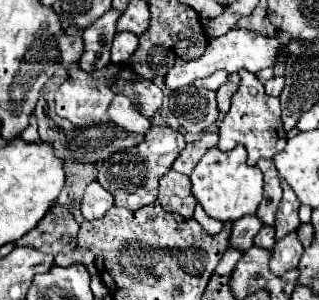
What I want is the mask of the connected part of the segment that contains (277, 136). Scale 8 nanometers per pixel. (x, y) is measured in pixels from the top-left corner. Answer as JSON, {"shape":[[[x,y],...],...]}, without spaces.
{"shape":[[[246,69],[240,71],[238,91],[234,93],[232,107],[220,125],[218,149],[230,151],[236,147],[236,143],[242,143],[246,147],[248,165],[256,165],[260,157],[272,159],[286,145],[286,133],[282,129],[282,119],[280,119],[280,99],[266,95],[264,85],[258,81],[258,77]]]}

